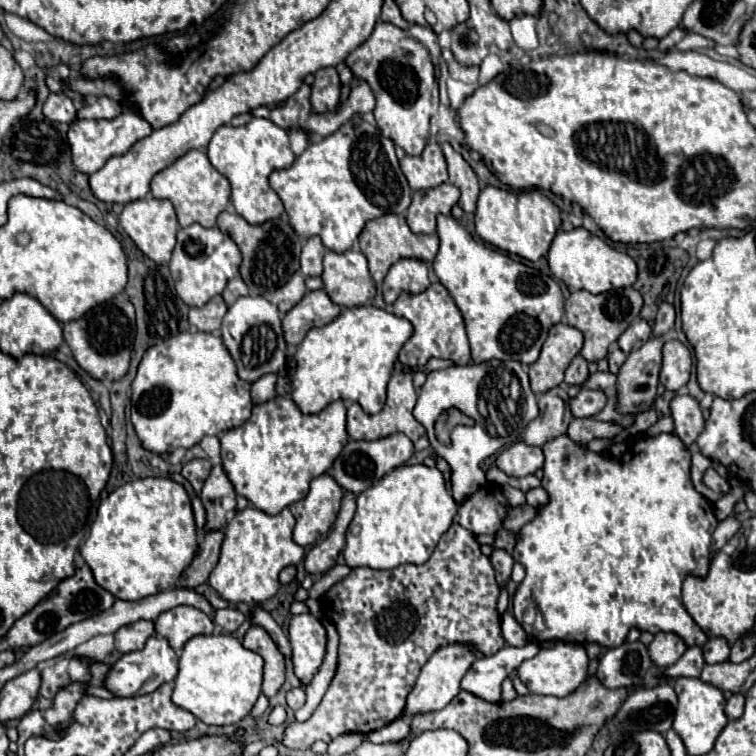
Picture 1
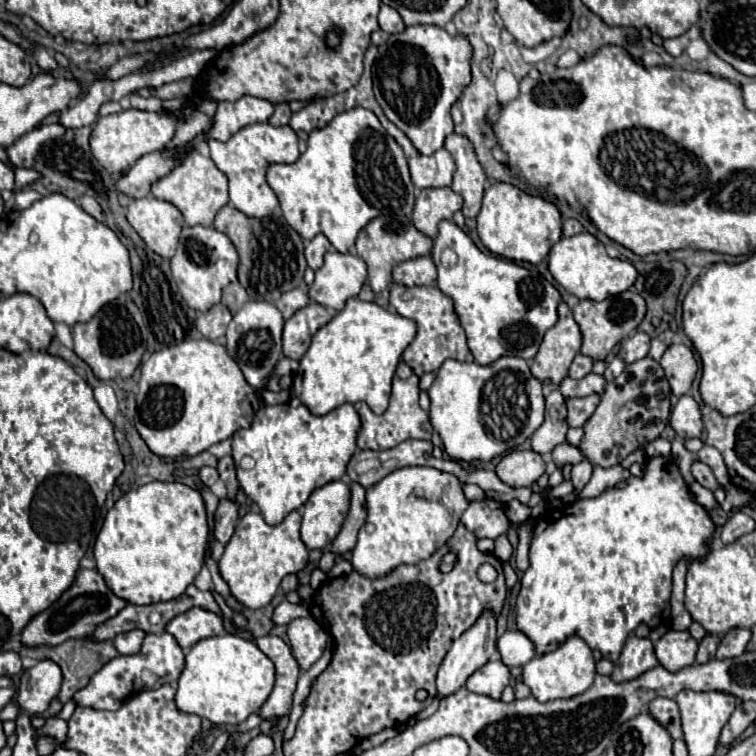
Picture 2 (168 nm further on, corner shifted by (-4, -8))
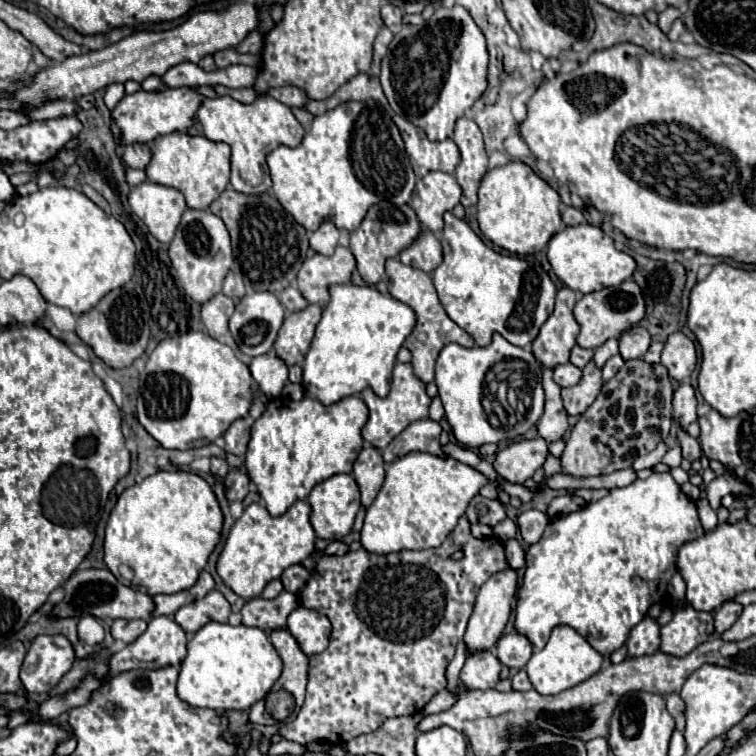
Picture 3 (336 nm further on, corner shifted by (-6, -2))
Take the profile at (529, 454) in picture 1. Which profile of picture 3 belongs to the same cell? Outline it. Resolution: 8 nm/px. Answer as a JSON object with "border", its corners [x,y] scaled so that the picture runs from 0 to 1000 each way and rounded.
{"border":[[[710,577],[705,582],[679,585],[671,593],[660,595],[652,611],[652,619],[660,630],[665,630],[673,638],[692,640],[705,630],[710,619],[718,616],[724,606],[724,585]]]}

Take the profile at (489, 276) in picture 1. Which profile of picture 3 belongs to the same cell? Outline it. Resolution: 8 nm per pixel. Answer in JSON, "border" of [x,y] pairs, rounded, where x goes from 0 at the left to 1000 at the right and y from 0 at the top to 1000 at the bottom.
{"border":[[[589,280],[586,347],[575,354],[573,373],[594,421],[618,437],[631,458],[644,458],[652,439],[660,439],[681,458],[700,458],[729,418],[737,386],[718,354],[649,331],[615,291],[597,280]]]}

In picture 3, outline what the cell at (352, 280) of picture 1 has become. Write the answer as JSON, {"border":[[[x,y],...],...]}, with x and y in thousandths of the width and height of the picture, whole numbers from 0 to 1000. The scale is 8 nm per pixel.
{"border":[[[446,325],[440,339],[417,336],[406,341],[393,362],[393,376],[409,402],[430,405],[435,399],[435,376],[459,376],[470,357],[470,341],[462,328]]]}

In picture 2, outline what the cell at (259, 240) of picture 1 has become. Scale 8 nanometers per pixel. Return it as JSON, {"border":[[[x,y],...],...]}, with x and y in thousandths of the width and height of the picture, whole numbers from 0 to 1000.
{"border":[[[298,272],[287,280],[282,299],[300,310],[311,323],[319,341],[313,357],[316,373],[332,397],[364,399],[374,386],[401,378],[401,362],[406,354],[401,339],[401,317],[369,280],[345,291],[335,291],[321,280],[313,280],[308,272]]]}

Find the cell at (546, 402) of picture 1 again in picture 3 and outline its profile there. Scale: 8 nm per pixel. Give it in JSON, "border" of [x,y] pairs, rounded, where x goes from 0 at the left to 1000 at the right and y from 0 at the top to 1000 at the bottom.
{"border":[[[718,487],[718,516],[721,516],[721,545],[716,556],[710,558],[713,577],[724,585],[739,582],[753,561],[750,561],[750,545],[742,532],[742,513],[731,505],[731,489]]]}

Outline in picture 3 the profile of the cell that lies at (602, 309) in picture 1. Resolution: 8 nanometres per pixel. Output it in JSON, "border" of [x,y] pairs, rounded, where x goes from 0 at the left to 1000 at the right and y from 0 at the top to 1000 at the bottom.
{"border":[[[827,370],[813,381],[800,381],[792,386],[774,389],[761,402],[761,423],[769,429],[763,455],[769,460],[790,460],[806,447],[819,447],[827,437],[840,431],[853,418],[853,399],[845,378],[837,370]]]}

